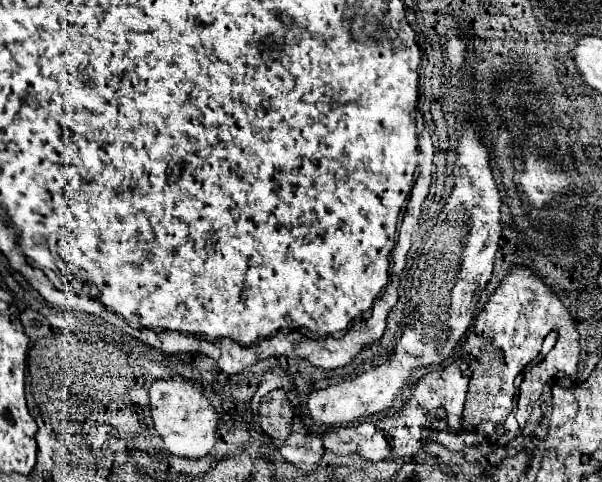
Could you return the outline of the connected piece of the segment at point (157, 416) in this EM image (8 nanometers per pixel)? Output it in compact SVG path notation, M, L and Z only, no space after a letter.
M178 374L172 378L154 380L148 388L148 402L152 424L160 434L164 450L168 454L186 460L198 460L212 450L212 446L216 444L218 414L208 398L204 398L202 386L198 382L188 382Z

